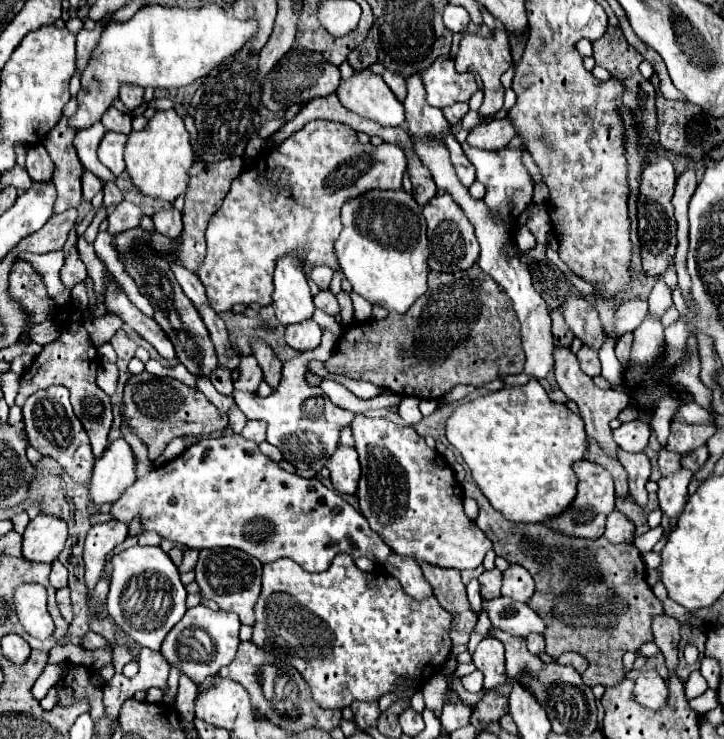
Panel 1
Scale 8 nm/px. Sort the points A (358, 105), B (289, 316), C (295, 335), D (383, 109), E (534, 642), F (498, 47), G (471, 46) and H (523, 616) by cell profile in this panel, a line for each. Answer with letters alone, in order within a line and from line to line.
A D
B
C
E
F G
H

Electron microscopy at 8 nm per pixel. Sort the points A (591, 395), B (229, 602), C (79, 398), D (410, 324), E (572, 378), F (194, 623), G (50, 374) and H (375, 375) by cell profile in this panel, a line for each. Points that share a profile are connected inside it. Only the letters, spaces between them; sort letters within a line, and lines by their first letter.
A E
B
C G
D H
F

